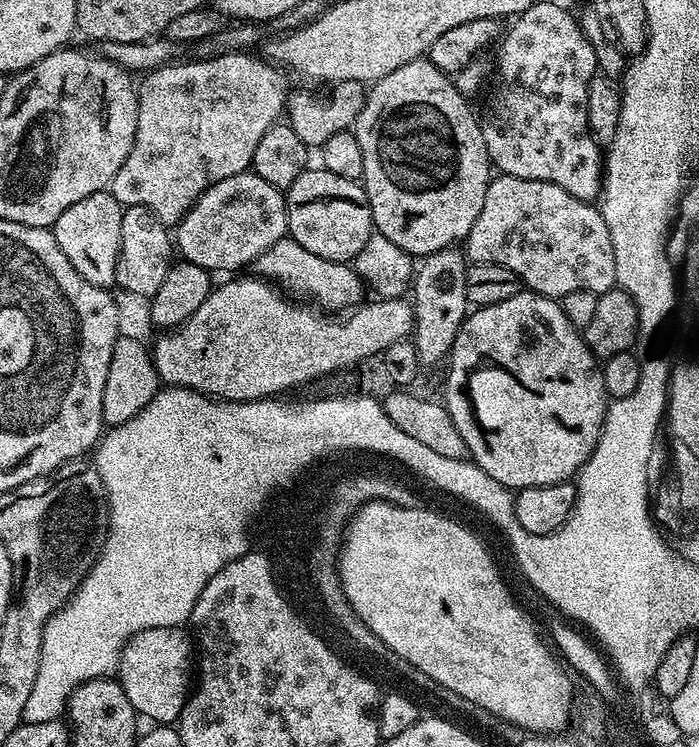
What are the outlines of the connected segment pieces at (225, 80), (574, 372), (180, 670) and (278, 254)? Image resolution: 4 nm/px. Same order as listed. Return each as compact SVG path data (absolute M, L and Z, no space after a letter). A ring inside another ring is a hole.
M242 51L192 58L189 64L163 64L143 77L144 84L142 80L136 93L138 126L134 144L110 185L112 196L121 206L146 206L164 224L175 226L214 182L251 169L262 134L285 115L290 93L290 85L284 81L285 73L267 59L252 55L256 54Z
M521 290L514 298L506 298L506 302L498 302L494 306L476 308L469 311L460 325L456 341L452 343L452 351L446 361L448 377L444 380L444 396L442 403L448 409L450 418L458 428L467 448L467 455L477 466L481 467L491 478L496 478L511 490L529 488L530 486L550 486L571 481L590 458L594 446L600 437L604 415L610 403L610 397L604 389L604 370L601 361L588 349L581 329L569 322L563 307L555 299L540 296L536 292Z
M183 627L144 628L124 643L120 655L118 679L130 706L143 719L145 716L160 726L179 721L194 680L194 644L184 631Z
M291 238L274 242L274 246L270 246L270 250L263 252L255 260L254 272L257 277L279 286L285 293L296 298L303 298L308 302L315 302L324 310L332 310L328 308L351 310L365 299L366 285L360 279L360 275L356 273L355 267L339 264L326 258L318 258L314 254L310 254L310 250L306 250L306 246L302 246Z

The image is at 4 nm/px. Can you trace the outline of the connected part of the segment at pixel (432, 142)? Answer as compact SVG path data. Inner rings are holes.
M421 58L406 62L406 66L398 66L398 70L386 74L386 78L375 81L367 89L364 105L357 116L354 131L358 138L358 146L362 146L362 166L364 167L362 183L366 198L370 202L372 227L386 238L390 238L394 246L402 246L402 250L406 250L413 258L423 258L443 248L450 248L467 241L474 222L478 222L478 213L482 210L482 201L486 198L490 179L490 161L486 154L477 113L475 111L472 113L472 108L468 104L471 104L469 97L459 92L455 79L449 73L438 70L438 66L434 66L431 60Z

